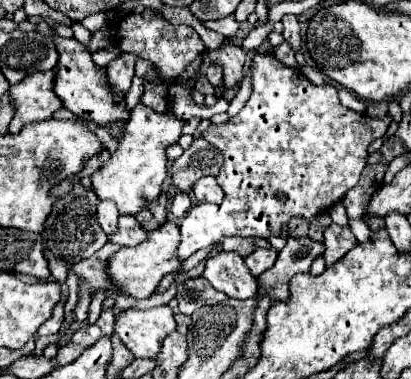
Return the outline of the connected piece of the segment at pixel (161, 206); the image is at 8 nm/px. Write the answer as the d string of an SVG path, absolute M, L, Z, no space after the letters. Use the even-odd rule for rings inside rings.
M162 194L160 200L156 200L156 204L148 204L148 210L154 214L158 224L162 224L166 220L166 204L168 204L166 202L166 194Z

